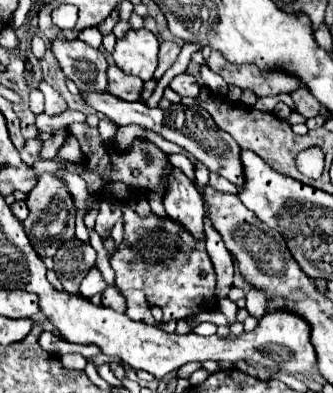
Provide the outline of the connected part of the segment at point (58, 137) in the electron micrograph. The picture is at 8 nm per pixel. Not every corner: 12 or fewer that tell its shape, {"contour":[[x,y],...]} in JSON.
{"contour":[[66,129],[44,142],[41,158],[52,159],[64,144]]}

